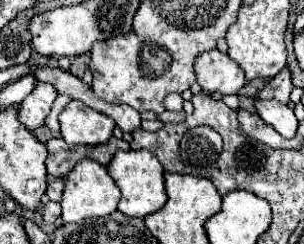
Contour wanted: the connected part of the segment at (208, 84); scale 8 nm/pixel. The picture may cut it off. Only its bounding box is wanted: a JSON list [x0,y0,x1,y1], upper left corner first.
[196,50,248,94]

